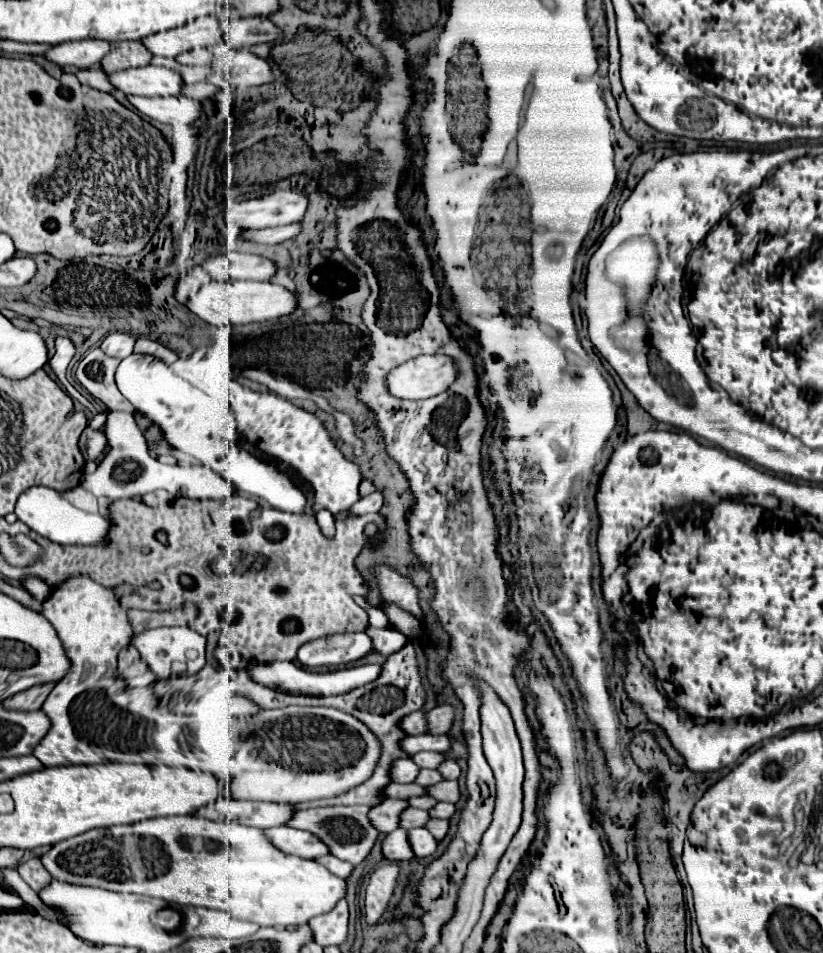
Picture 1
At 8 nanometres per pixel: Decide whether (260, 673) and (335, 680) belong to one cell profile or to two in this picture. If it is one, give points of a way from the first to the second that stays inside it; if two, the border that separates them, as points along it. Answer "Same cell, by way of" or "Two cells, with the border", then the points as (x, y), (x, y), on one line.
Same cell, by way of (297, 678)

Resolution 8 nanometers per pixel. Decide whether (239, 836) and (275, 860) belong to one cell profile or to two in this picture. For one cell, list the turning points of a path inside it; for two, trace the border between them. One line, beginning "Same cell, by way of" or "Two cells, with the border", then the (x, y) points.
Same cell, by way of (257, 854)

